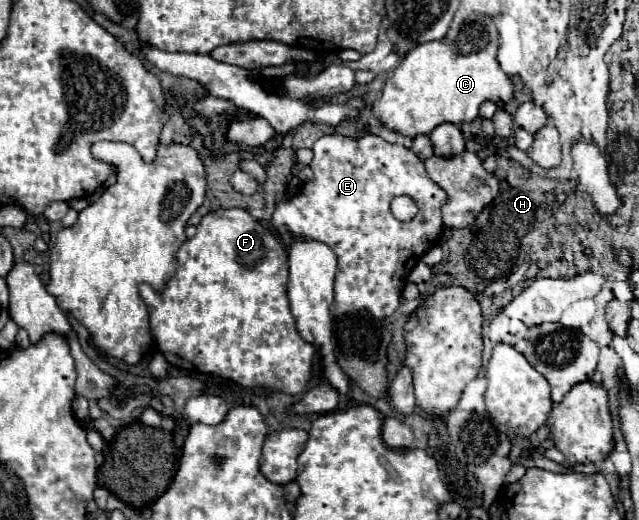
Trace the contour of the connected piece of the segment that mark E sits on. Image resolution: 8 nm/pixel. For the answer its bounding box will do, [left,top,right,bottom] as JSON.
[273,134,445,318]

